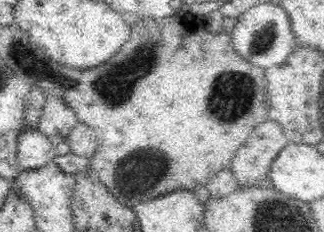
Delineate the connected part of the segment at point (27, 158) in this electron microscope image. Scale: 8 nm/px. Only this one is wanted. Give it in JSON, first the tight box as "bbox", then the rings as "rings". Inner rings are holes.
{"bbox":[16,127,57,170],"rings":[[[25,127],[18,138],[16,159],[24,170],[38,169],[57,156],[56,144],[39,130]]]}

